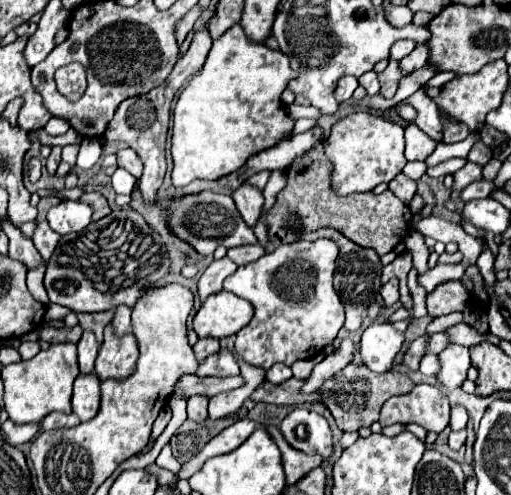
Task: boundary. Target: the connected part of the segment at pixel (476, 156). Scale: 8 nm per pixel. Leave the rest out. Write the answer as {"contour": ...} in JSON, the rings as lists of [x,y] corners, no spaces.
{"contour":[[[477,142],[477,144],[471,148],[467,160],[469,160],[469,162],[475,162],[475,164],[479,164],[479,166],[485,166],[485,164],[491,160],[491,156],[493,156],[493,150],[491,150],[489,146],[485,146],[483,142]]]}

